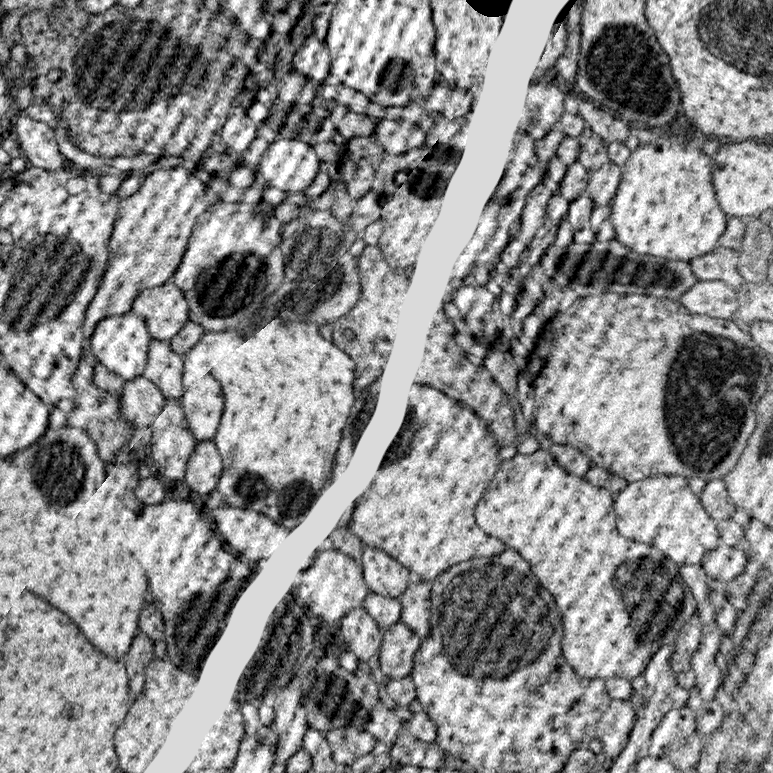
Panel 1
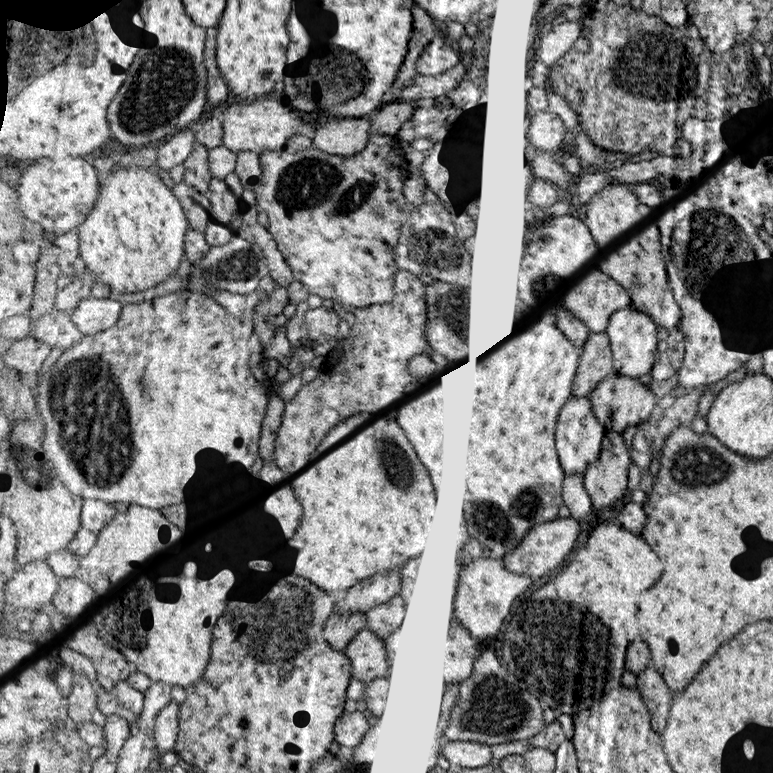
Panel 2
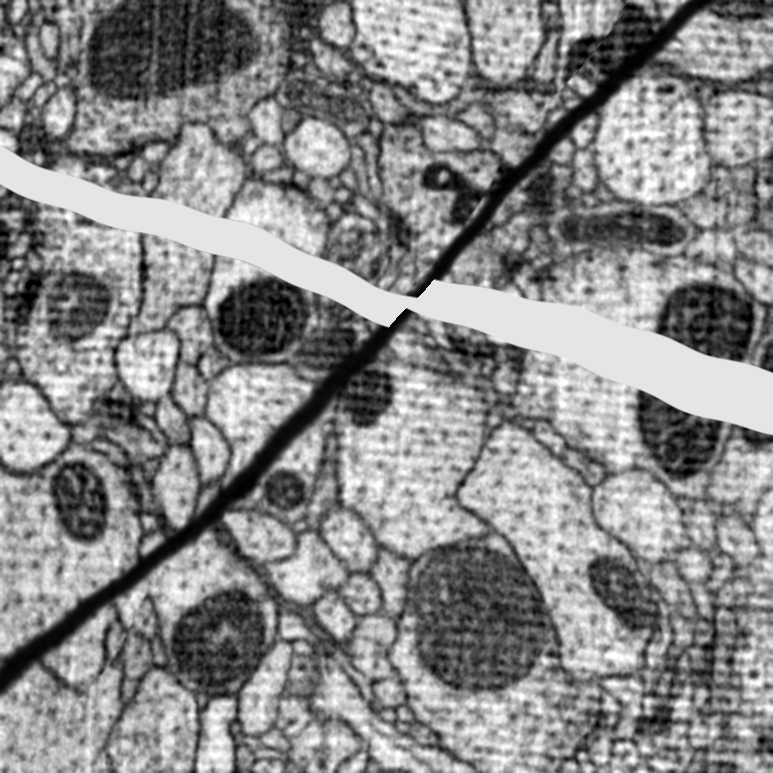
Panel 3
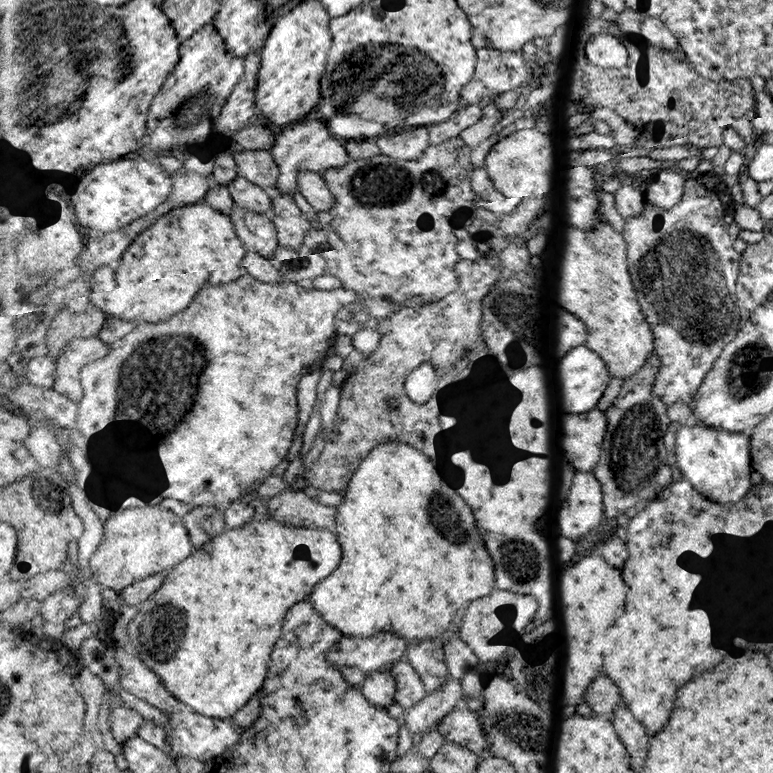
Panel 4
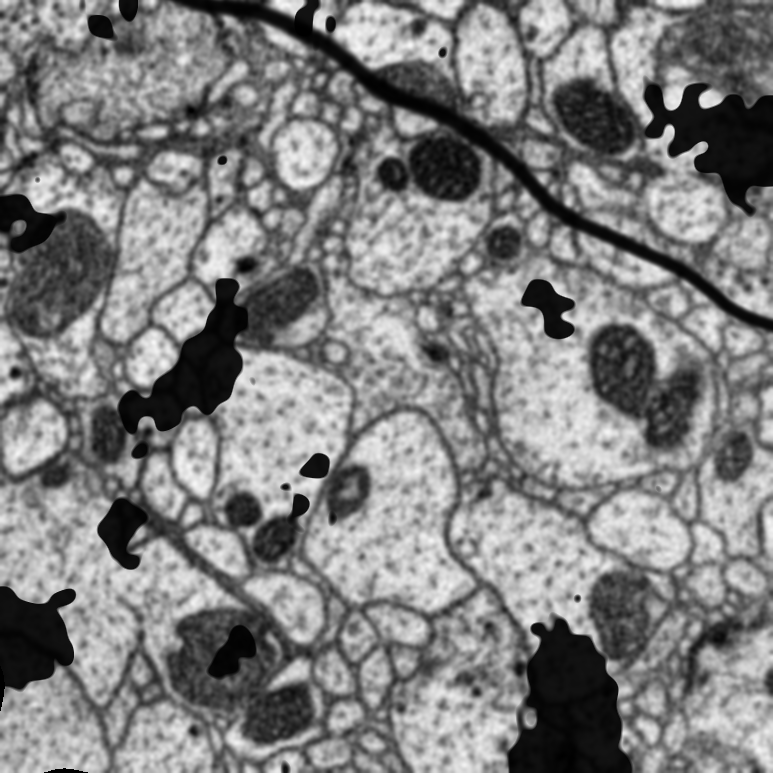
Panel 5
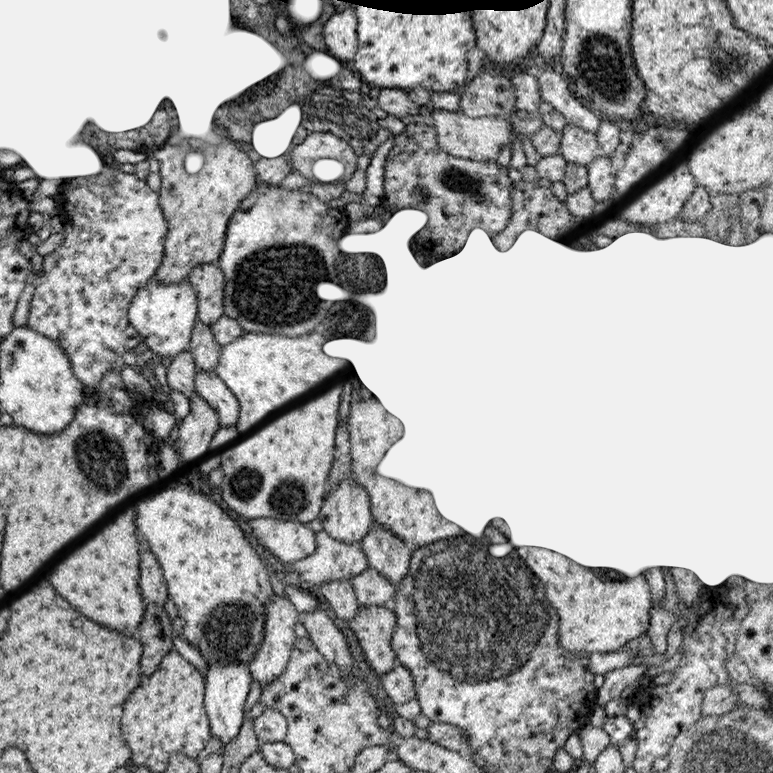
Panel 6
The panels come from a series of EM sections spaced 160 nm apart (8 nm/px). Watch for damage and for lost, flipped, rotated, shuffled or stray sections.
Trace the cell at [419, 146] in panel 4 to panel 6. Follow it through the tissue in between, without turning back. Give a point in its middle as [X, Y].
[479, 139]

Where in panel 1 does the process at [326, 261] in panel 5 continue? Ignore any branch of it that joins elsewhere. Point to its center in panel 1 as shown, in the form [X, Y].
[390, 331]

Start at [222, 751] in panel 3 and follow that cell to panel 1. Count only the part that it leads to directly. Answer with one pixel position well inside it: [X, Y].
[252, 765]

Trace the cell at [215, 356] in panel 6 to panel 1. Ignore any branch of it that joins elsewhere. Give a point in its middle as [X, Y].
[164, 368]

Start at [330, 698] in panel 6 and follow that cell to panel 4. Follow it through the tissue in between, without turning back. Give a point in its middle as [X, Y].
[454, 761]

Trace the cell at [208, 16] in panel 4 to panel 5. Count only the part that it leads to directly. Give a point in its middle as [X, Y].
[598, 4]

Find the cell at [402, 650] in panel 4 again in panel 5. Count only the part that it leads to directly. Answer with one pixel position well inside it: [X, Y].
[397, 625]

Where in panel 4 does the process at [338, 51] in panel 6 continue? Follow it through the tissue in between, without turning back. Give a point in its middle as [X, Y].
[497, 72]

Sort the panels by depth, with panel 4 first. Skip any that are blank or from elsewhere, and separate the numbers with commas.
4, 5, 2, 1, 3, 6

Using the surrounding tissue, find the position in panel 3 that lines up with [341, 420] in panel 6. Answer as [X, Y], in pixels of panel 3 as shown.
[341, 411]

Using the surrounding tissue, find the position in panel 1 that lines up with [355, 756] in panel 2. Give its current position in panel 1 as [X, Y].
[405, 758]

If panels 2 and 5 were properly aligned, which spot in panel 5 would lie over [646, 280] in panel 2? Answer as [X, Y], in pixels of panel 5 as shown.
[139, 285]

